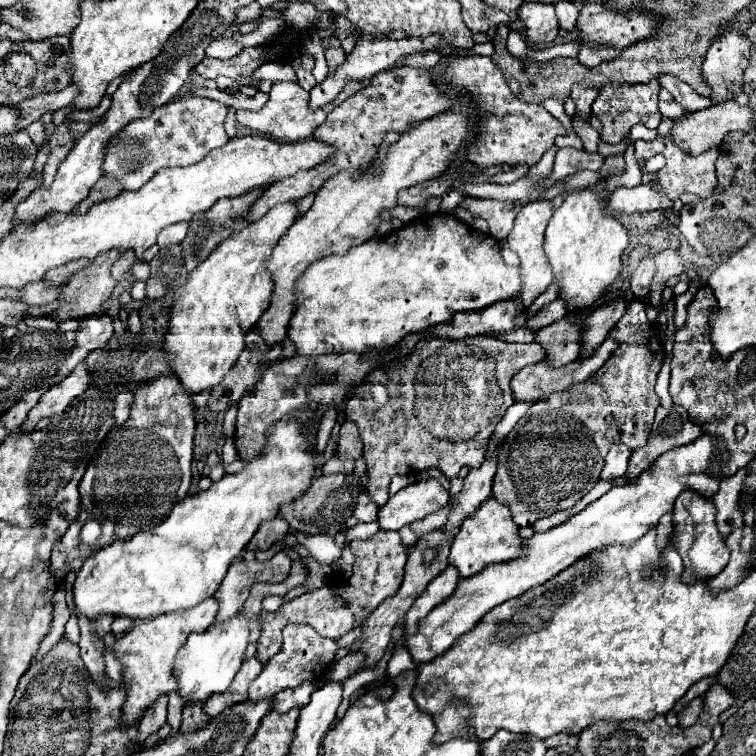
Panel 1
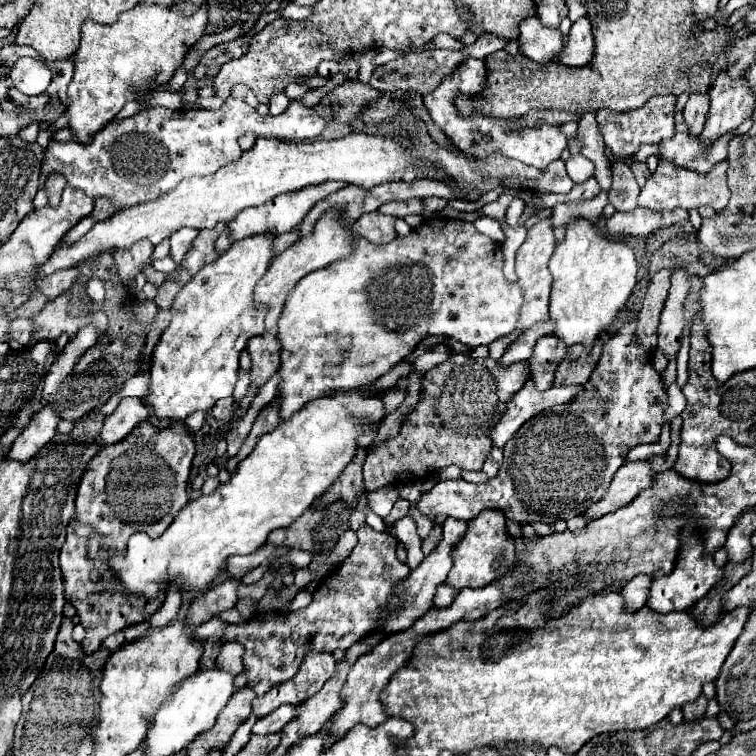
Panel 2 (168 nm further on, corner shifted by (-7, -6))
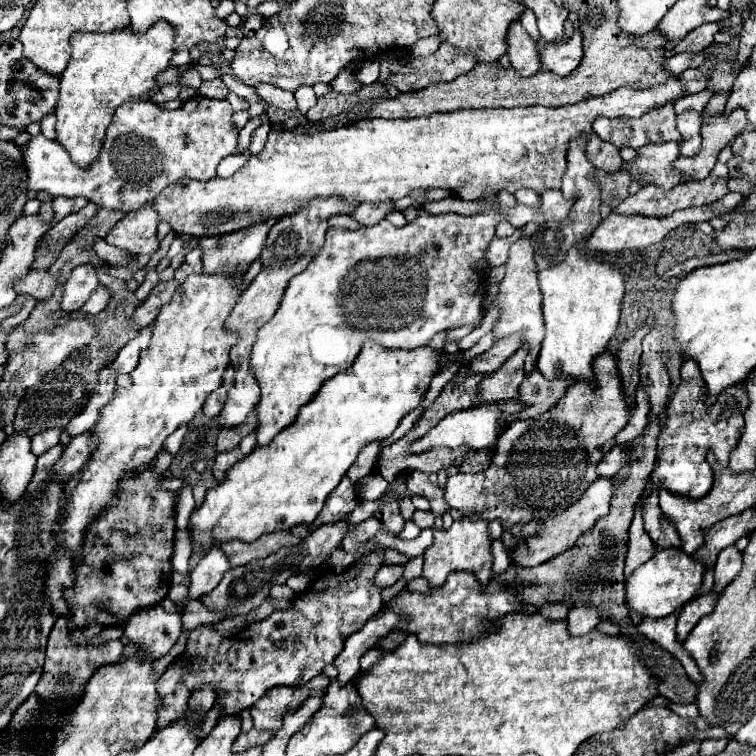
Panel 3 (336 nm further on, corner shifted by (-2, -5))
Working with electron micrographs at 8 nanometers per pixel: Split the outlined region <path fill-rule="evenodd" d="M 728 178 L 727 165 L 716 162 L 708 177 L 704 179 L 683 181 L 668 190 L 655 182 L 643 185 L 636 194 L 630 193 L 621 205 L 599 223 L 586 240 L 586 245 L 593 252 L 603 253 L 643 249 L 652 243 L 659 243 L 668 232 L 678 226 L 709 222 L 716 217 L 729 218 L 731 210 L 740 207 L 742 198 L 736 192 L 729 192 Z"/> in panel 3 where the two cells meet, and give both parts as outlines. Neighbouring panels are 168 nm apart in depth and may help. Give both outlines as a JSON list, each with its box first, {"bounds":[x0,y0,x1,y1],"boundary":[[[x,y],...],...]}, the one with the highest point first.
[{"bounds":[614,162,729,218],"boundary":[[[716,162],[708,177],[704,179],[683,181],[668,190],[656,185],[655,182],[643,185],[636,194],[630,193],[629,197],[626,197],[614,211],[624,216],[639,214],[659,218],[672,215],[672,213],[686,208],[707,206],[722,199],[729,192],[727,186],[728,178],[729,170],[727,165]]]},{"bounds":[586,192,742,253],"boundary":[[[728,192],[722,199],[715,201],[707,206],[686,208],[679,210],[666,217],[647,217],[646,215],[635,214],[634,216],[624,216],[621,213],[612,211],[609,216],[599,223],[598,227],[590,234],[586,245],[591,251],[603,253],[620,252],[622,250],[643,249],[659,243],[667,236],[668,232],[675,230],[678,226],[685,224],[696,224],[697,222],[709,222],[716,217],[729,218],[731,210],[740,207],[742,202],[741,195],[736,192]]]}]

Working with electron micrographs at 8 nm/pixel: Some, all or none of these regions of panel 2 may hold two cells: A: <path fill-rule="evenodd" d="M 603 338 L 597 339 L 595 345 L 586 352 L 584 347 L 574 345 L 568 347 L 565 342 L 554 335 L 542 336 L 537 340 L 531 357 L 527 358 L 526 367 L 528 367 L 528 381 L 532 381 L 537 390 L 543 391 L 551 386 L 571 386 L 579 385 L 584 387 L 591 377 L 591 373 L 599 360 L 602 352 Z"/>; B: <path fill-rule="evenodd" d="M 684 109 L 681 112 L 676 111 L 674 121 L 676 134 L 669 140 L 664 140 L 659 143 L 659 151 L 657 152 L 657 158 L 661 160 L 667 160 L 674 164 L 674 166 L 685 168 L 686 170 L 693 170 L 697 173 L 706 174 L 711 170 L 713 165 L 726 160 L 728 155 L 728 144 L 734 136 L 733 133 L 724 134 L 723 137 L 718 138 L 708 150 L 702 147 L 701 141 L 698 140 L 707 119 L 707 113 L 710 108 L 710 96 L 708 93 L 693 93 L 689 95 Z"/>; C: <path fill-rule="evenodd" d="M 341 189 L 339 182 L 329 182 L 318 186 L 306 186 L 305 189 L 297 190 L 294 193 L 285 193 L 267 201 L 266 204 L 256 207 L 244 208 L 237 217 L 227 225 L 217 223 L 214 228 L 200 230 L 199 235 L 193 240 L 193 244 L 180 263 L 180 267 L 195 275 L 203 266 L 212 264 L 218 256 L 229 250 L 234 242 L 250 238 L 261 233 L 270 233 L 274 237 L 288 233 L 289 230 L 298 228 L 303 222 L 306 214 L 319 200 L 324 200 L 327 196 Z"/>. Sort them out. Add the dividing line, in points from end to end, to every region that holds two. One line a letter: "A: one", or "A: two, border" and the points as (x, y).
A: two, border (568, 347), (567, 354), (556, 366), (552, 380), (554, 384)
B: two, border (683, 115), (687, 132), (697, 137)
C: two, border (225, 224), (213, 244), (214, 250), (218, 255)

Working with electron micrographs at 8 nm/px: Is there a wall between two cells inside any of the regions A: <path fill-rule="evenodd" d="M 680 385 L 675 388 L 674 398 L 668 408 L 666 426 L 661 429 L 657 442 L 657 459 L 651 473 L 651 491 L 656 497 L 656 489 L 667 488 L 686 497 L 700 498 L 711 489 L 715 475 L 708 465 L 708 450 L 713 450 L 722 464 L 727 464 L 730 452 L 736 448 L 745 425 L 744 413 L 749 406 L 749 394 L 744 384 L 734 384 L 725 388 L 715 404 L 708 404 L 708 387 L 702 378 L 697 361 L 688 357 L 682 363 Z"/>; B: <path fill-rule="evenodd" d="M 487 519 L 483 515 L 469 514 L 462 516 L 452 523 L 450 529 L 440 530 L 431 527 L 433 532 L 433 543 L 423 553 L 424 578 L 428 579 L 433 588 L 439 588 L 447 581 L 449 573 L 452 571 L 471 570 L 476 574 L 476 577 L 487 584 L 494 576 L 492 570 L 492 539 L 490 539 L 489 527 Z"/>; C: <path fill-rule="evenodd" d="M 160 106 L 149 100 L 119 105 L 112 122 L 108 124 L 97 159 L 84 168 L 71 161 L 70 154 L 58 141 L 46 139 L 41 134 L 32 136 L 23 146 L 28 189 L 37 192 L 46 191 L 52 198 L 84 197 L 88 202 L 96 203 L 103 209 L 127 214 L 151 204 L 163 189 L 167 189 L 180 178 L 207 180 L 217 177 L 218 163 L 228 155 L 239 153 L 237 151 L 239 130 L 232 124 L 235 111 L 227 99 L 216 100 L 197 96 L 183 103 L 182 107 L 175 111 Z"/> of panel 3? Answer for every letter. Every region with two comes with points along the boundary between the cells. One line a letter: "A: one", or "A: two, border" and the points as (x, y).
A: one
B: one
C: one

